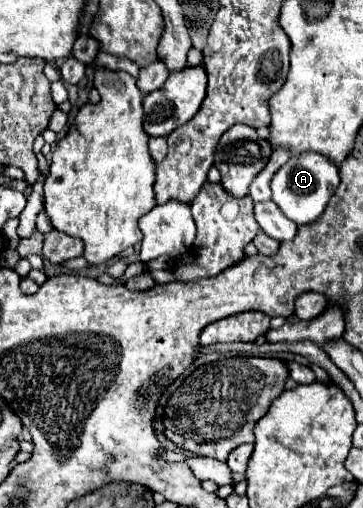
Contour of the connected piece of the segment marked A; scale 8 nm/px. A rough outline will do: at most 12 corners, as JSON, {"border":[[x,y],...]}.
{"border":[[304,151],[272,177],[296,225],[316,221],[340,183],[332,159]]}

